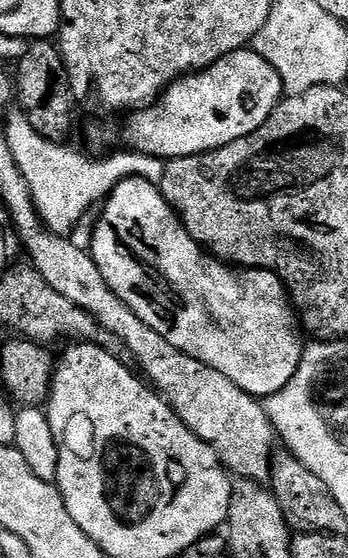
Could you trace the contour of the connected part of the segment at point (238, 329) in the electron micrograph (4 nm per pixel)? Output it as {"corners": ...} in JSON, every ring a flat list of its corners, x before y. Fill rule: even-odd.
{"corners":[[126,179,113,189,102,208,100,221,98,217,92,231,91,257,114,295,146,327,154,327,178,351,206,363,206,367,214,367,214,371,222,371,230,383,257,399,282,391,294,379,304,358,306,341,288,289,278,275,265,269,233,267,213,257,188,234,179,215,166,203,160,187,146,179]]}

